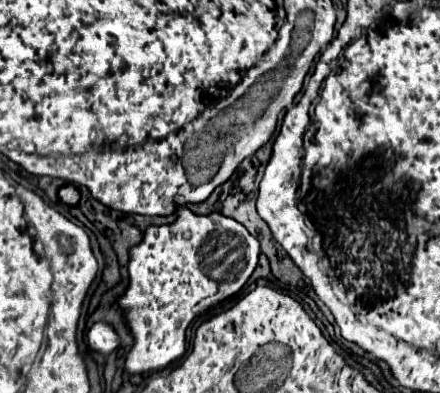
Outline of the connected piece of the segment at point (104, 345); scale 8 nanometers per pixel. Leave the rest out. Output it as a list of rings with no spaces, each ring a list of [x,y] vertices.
[[[94,323],[90,327],[90,331],[88,331],[86,341],[88,341],[90,349],[94,349],[98,353],[104,353],[104,355],[112,353],[118,347],[116,331],[110,325],[106,325],[106,323]]]

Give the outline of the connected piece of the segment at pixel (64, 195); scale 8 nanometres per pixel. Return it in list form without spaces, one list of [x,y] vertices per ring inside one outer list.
[[[64,185],[64,187],[60,187],[58,197],[60,197],[66,205],[76,205],[78,199],[80,199],[80,193],[78,193],[78,189],[76,189],[74,185]]]

